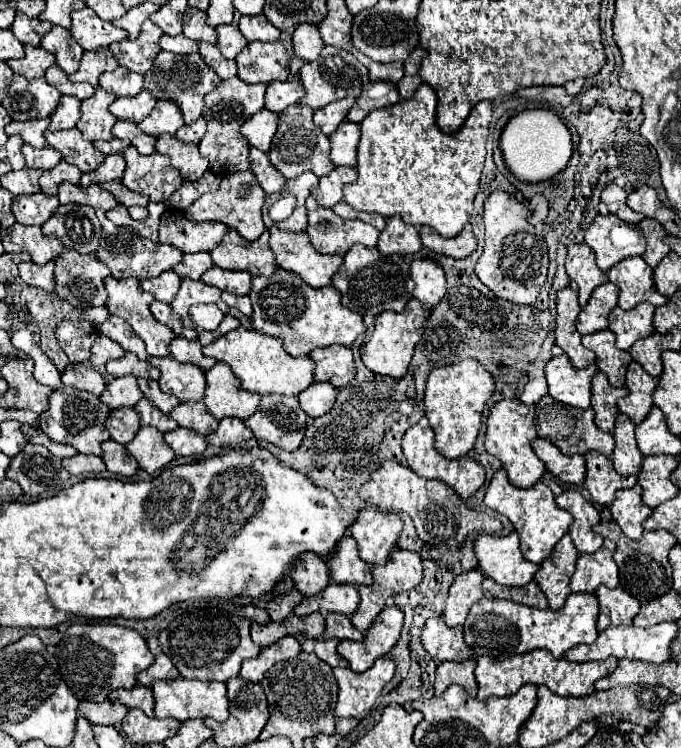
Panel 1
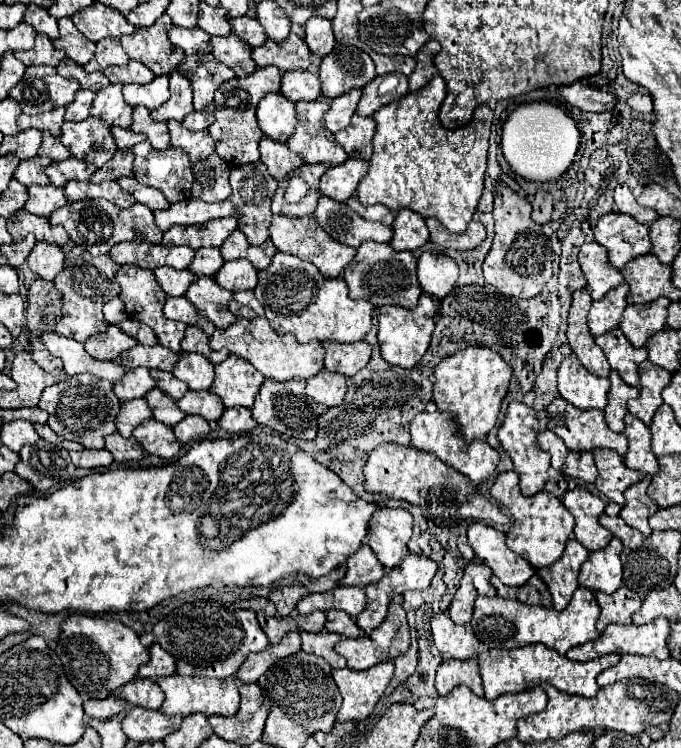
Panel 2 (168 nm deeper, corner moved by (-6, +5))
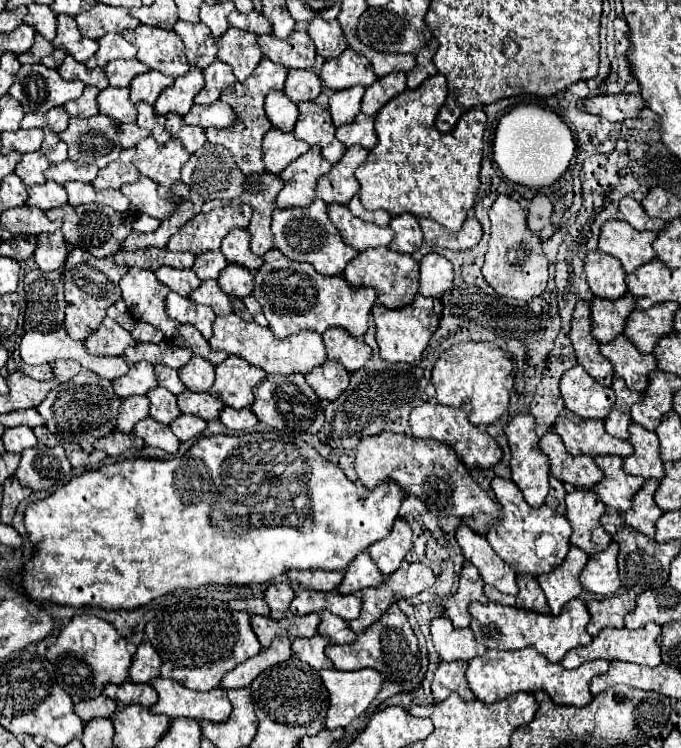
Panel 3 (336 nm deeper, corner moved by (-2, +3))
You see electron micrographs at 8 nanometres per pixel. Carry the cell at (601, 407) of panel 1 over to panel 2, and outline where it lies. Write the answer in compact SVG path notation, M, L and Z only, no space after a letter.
M611 370L611 390L609 390L609 404L605 408L605 422L613 432L623 432L625 430L625 414L627 414L627 400L639 396L639 388L627 386L621 376Z

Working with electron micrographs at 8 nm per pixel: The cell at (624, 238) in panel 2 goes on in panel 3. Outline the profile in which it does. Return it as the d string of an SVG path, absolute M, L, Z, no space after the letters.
M609 220L603 224L599 234L599 250L615 256L623 270L631 272L655 258L655 250L651 248L655 238L655 232L635 230L623 220Z

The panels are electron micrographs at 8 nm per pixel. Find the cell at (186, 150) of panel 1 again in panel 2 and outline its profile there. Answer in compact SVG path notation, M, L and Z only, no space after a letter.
M169 120L167 124L169 124L169 134L171 134L171 144L187 150L193 164L199 160L205 160L213 152L215 142L211 140L211 136L207 132L203 132L203 130L191 132L191 130L183 128L181 122L177 122L177 120Z

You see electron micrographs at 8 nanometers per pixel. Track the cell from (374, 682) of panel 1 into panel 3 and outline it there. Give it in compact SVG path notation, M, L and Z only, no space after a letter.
M331 668L321 670L319 674L329 692L331 706L325 726L331 730L345 728L361 716L383 686L383 676L371 668L363 668L359 672L339 672Z

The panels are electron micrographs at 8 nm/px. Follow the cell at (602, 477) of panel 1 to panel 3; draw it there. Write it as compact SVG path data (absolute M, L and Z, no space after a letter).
M603 454L595 458L595 464L603 470L605 476L593 486L593 492L603 500L603 504L623 514L631 508L631 498L643 486L645 478L625 474L623 460L619 456Z

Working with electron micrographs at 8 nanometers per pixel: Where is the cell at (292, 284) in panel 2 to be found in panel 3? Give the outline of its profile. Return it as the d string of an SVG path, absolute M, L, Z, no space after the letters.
M277 248L269 250L263 260L263 266L255 272L253 296L263 306L269 330L275 338L287 338L299 330L313 330L323 334L329 328L343 328L353 338L363 338L369 328L367 316L377 300L375 290L353 290L341 276L323 276L311 264L285 258Z

